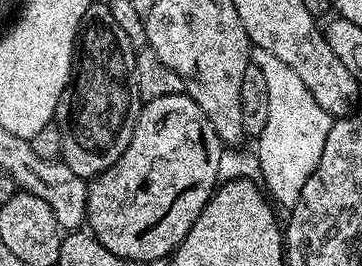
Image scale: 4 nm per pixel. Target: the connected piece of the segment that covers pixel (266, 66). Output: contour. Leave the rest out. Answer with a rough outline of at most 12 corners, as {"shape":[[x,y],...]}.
{"shape":[[268,50],[258,172],[289,210],[324,154],[332,118]]}

